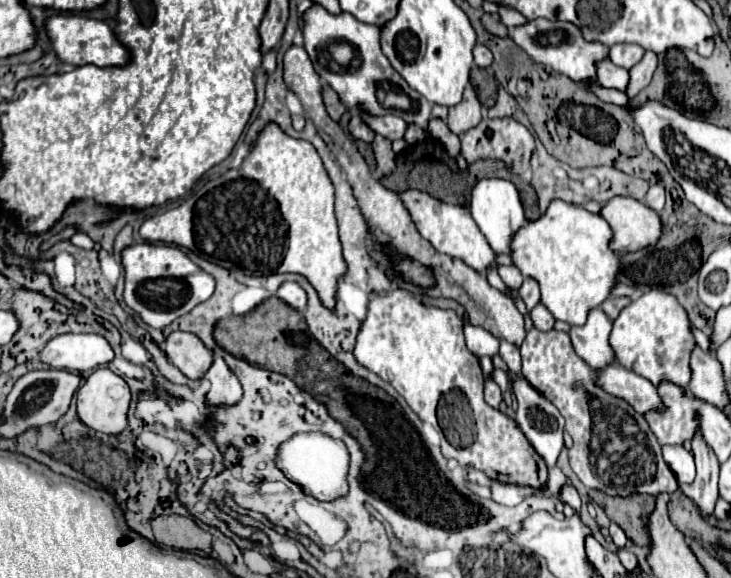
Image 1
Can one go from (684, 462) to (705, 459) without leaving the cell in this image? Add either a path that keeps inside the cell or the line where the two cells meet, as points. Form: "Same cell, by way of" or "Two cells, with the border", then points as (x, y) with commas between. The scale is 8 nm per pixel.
Two cells, with the border (679, 484), (692, 484), (692, 481), (695, 479), (695, 457), (693, 456), (693, 453), (691, 451)

